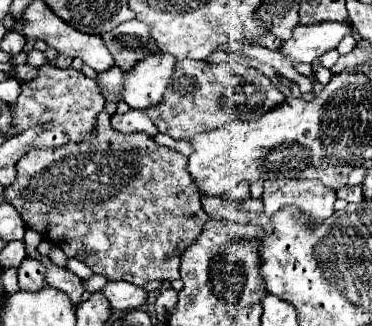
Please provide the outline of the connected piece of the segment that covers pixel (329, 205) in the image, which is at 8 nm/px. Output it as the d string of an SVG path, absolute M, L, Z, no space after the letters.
M275 179L265 181L263 203L265 215L275 215L275 211L283 207L297 207L307 217L315 221L323 221L335 209L335 191L323 187L319 181L303 181L303 179Z

